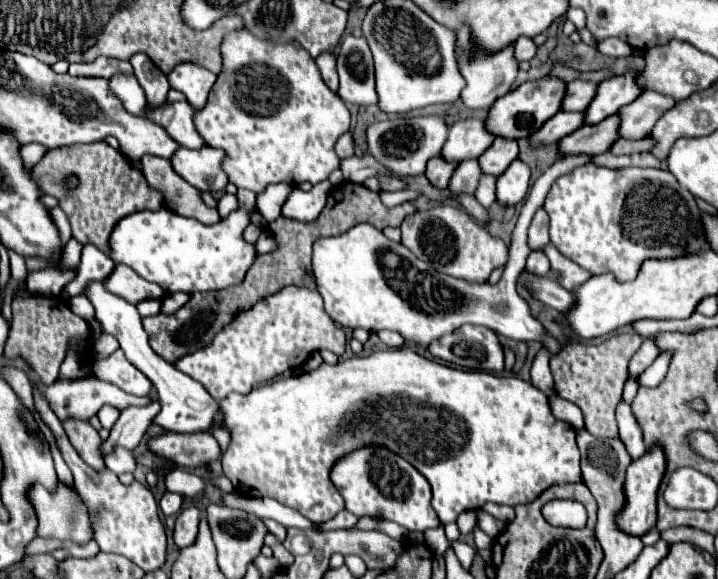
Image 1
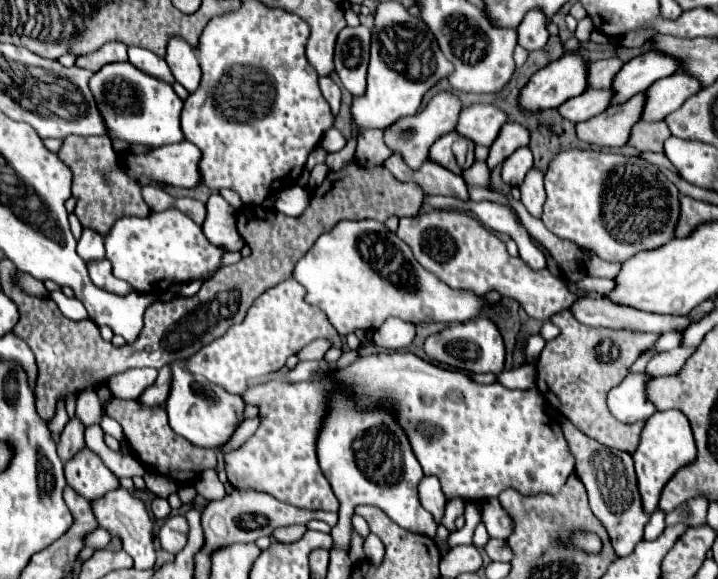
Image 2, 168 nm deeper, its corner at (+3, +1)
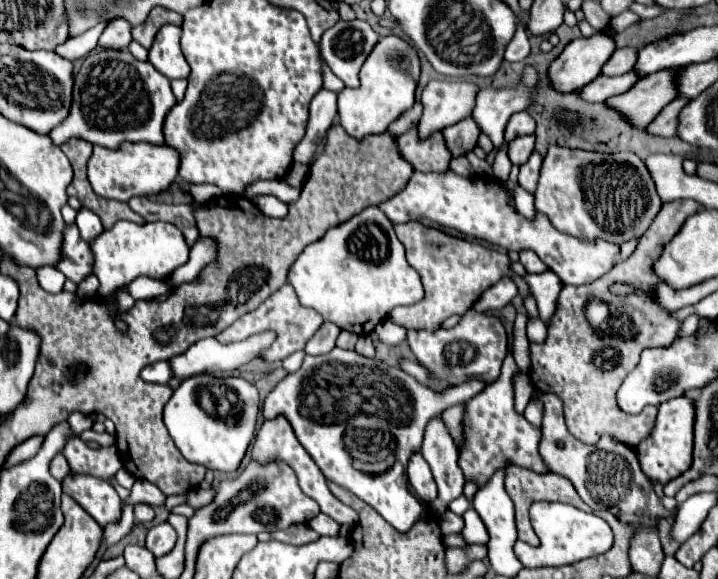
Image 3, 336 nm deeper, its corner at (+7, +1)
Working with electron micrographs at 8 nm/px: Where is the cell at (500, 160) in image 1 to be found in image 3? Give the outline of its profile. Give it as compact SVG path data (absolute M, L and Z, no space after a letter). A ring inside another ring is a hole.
M518 112L510 118L508 126L506 126L506 134L504 134L504 140L506 142L512 142L514 138L518 136L526 136L526 134L534 134L534 122L532 122L532 116L526 114L526 112Z

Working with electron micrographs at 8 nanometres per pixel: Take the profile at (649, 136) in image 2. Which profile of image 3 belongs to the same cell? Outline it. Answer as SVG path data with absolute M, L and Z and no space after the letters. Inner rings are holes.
M676 98L676 100L672 100L668 106L664 106L662 110L660 110L660 114L648 124L648 134L660 134L662 138L672 138L672 136L676 136L676 118L678 118L678 112L684 108L684 104L686 104L688 100L684 100L684 98Z

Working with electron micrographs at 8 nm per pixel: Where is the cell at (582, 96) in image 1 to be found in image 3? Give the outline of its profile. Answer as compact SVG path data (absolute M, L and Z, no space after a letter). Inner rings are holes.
M620 48L620 50L614 50L614 54L602 66L602 74L604 76L620 76L620 74L626 74L626 72L630 72L634 68L636 58L638 58L636 48Z

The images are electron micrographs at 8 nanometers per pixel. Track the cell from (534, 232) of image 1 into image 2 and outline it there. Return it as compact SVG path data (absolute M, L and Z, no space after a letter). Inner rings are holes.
M532 168L524 182L520 184L520 192L522 192L522 204L528 208L528 212L532 216L540 216L542 214L542 206L546 200L546 192L544 192L544 184L542 184L542 170Z

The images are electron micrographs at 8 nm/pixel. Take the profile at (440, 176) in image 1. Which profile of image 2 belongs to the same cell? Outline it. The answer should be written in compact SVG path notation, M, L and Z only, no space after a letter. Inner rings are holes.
M448 132L448 134L444 134L442 138L438 138L436 140L436 144L430 148L430 158L434 160L434 162L440 162L444 168L448 168L448 170L452 170L454 174L462 174L462 170L464 168L468 168L468 166L472 166L474 164L474 150L472 150L472 146L474 144L470 144L470 150L468 150L468 160L466 160L466 166L460 166L458 162L456 162L456 156L452 154L452 142L454 140L458 140L460 138L460 134L458 132Z

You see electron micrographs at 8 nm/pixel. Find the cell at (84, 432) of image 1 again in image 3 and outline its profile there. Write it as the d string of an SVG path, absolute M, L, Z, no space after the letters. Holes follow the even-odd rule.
M68 474L62 490L72 496L100 526L120 518L120 496L108 480L90 474Z

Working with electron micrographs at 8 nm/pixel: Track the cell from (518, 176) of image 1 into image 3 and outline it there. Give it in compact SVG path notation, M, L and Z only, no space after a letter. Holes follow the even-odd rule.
M520 136L508 144L508 158L514 166L522 166L534 152L534 136Z

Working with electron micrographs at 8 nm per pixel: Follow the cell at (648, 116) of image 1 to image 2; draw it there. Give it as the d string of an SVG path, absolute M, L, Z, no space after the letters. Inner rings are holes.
M676 72L668 78L658 80L650 90L646 90L648 104L644 108L644 120L654 122L666 118L670 112L678 110L690 96L694 96L700 88L700 80L684 72Z

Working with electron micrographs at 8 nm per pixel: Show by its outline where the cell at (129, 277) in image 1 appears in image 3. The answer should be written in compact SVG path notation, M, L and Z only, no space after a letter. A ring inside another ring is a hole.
M66 226L64 230L64 260L56 266L68 280L80 284L84 278L92 274L92 250L90 244L86 244L78 228Z

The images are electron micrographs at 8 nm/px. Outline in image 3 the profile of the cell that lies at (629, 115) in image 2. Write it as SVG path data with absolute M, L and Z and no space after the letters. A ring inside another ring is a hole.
M660 70L656 74L650 74L648 78L642 78L632 86L632 90L608 98L606 106L620 112L632 126L646 128L652 118L676 98L676 86L674 86L674 70Z

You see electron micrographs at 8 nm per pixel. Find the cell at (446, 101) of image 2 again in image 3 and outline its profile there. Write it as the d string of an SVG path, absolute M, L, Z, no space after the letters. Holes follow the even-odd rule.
M432 80L421 96L422 118L418 124L420 138L444 130L470 116L478 88L470 82Z

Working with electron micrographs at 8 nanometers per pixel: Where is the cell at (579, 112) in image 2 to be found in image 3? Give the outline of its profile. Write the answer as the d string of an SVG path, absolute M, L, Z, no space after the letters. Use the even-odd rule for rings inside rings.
M628 72L628 74L622 74L622 76L614 76L614 78L598 76L588 86L578 90L578 94L580 94L580 98L584 98L588 102L604 102L612 96L628 92L636 84L636 80L638 80L636 72Z

